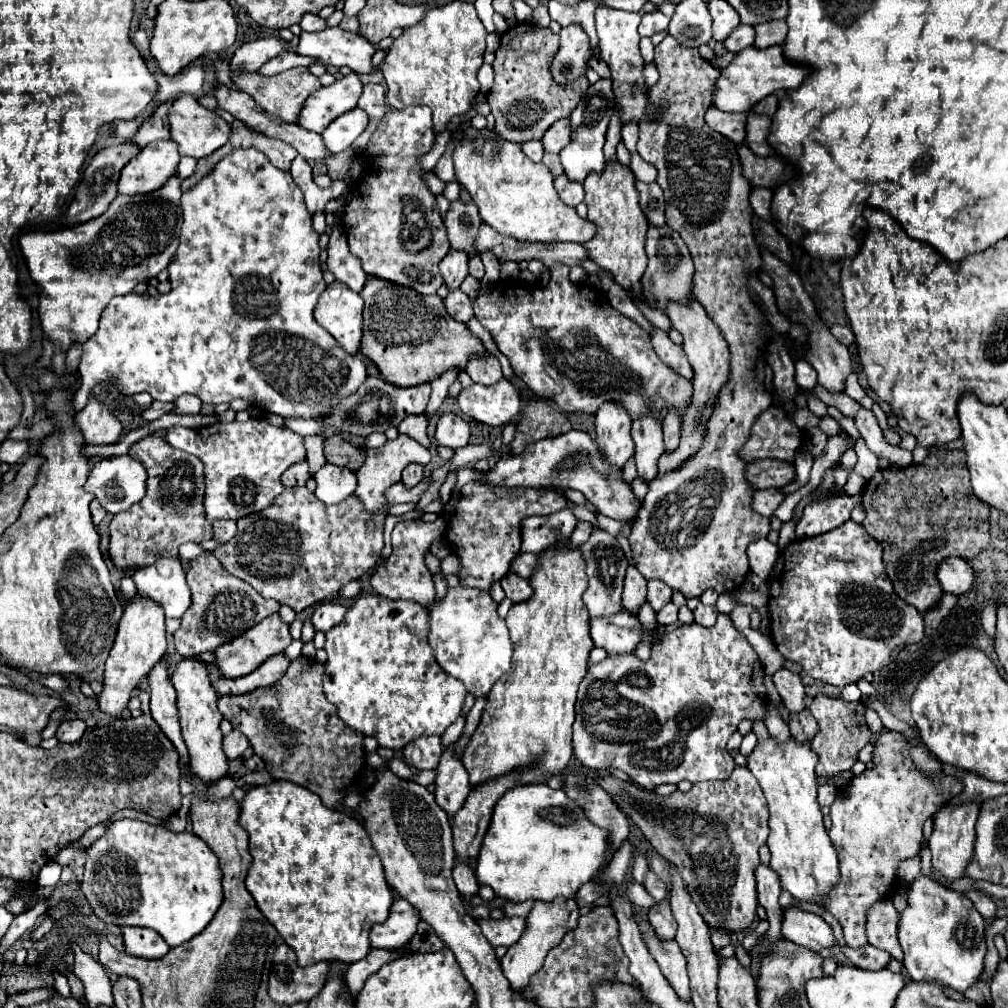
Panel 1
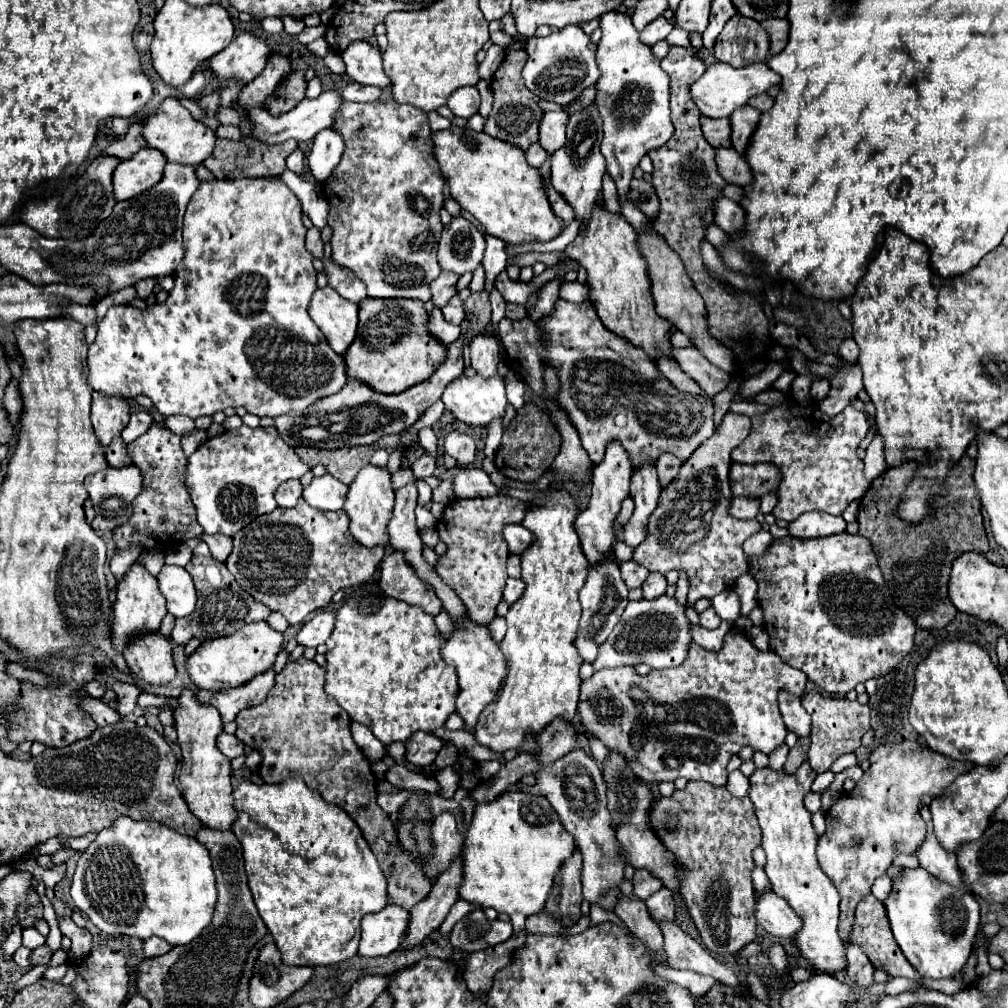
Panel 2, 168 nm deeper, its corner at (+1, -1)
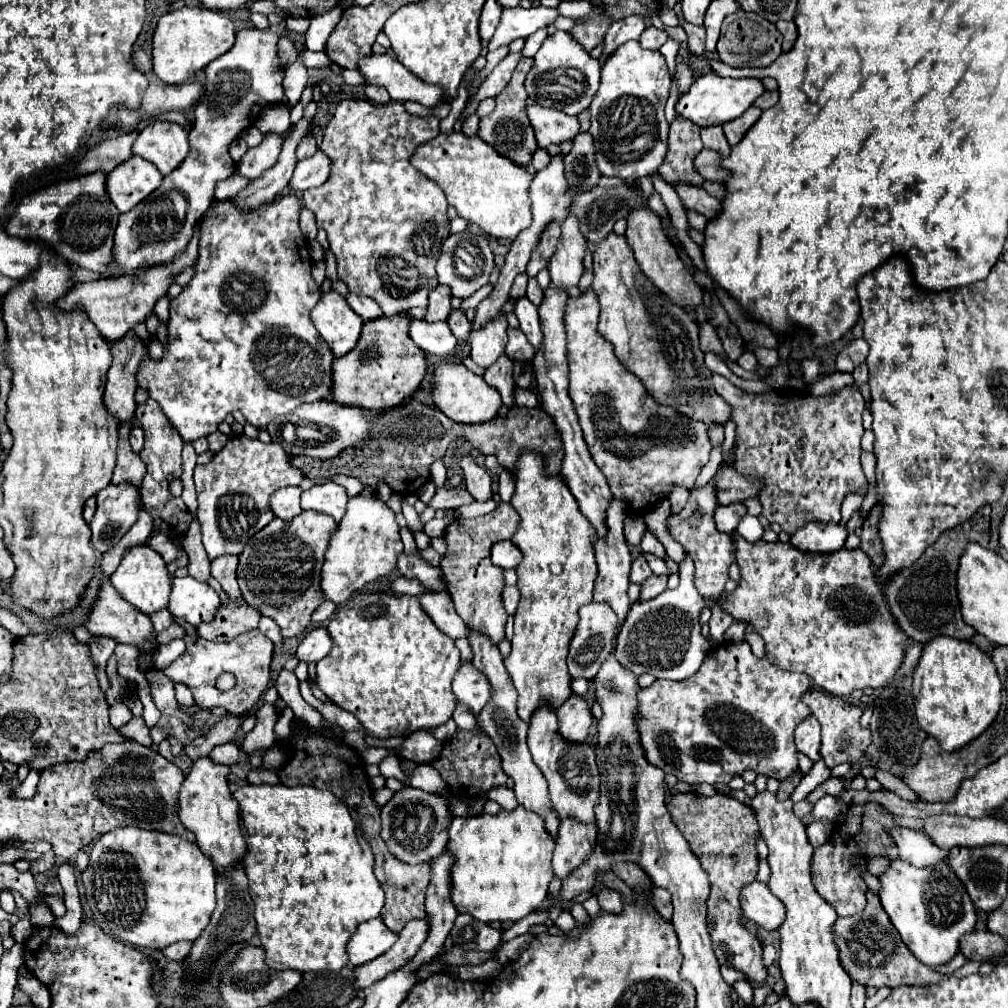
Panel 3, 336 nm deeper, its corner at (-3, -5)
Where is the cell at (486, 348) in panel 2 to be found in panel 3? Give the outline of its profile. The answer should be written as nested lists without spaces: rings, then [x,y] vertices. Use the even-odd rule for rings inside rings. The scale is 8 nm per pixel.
[[[500,312],[500,316],[496,316],[496,320],[490,320],[484,328],[470,332],[470,356],[478,366],[488,368],[504,354],[506,330],[506,312]]]

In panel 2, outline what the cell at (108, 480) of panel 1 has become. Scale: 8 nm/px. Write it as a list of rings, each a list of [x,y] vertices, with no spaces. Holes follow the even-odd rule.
[[[130,464],[128,468],[112,468],[108,466],[106,470],[100,470],[96,474],[90,474],[84,480],[84,488],[90,494],[90,500],[96,508],[96,518],[92,522],[94,530],[114,530],[116,526],[124,524],[132,516],[132,500],[142,492],[142,472]]]

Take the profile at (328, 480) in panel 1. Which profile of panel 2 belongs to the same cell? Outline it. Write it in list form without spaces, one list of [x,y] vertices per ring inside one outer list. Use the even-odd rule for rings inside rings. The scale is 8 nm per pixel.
[[[324,474],[320,478],[314,478],[310,486],[304,488],[302,498],[320,510],[340,510],[344,506],[348,494],[348,486],[336,480],[330,474]]]

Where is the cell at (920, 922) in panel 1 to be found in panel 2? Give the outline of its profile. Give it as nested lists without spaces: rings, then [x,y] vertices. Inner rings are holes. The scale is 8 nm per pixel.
[[[906,868],[902,876],[894,878],[884,906],[900,950],[922,978],[962,976],[980,928],[980,908],[968,890],[944,884],[924,868]]]

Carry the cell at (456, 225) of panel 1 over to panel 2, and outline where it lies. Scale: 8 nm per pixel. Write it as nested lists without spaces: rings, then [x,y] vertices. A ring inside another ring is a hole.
[[[454,216],[442,230],[438,262],[442,270],[452,270],[458,276],[464,272],[474,272],[482,262],[486,250],[484,234],[464,216]]]

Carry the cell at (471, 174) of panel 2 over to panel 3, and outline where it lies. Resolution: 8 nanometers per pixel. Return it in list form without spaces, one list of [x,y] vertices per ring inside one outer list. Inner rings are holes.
[[[462,132],[438,134],[416,148],[412,154],[412,166],[444,190],[448,204],[456,208],[460,218],[476,224],[492,238],[514,240],[518,232],[532,224],[528,198],[532,174],[524,166],[500,156],[478,136],[464,136]]]

